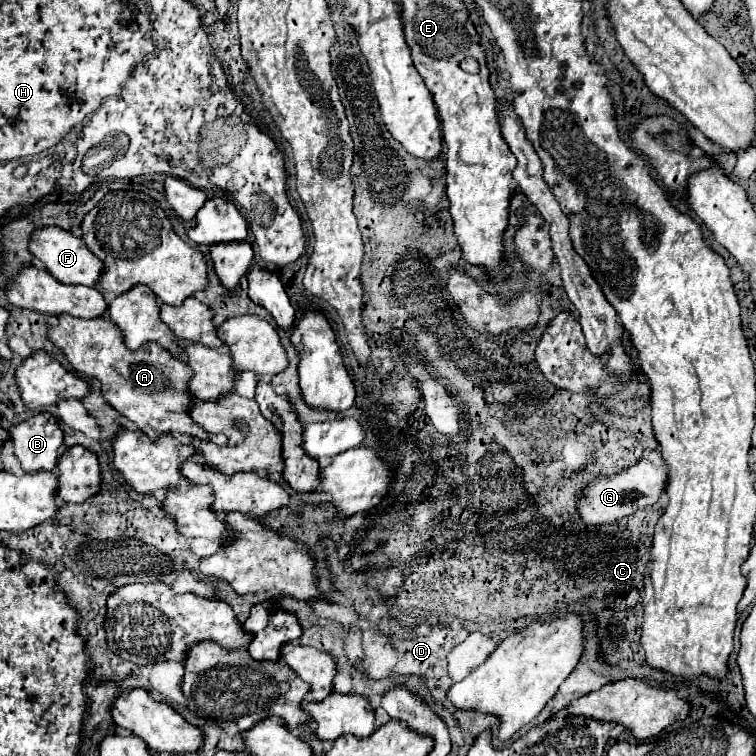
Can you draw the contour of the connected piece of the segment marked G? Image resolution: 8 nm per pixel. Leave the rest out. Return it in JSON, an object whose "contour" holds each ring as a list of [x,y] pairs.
{"contour":[[[642,459],[640,463],[622,471],[620,475],[594,479],[590,483],[590,487],[584,491],[584,497],[580,499],[580,515],[590,525],[616,523],[618,519],[634,513],[636,509],[656,503],[662,497],[662,493],[666,491],[666,481],[668,481],[666,465],[652,465],[650,461]]]}

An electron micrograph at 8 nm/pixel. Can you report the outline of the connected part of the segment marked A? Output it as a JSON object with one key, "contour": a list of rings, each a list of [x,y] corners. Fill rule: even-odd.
{"contour":[[[58,317],[58,325],[50,325],[50,341],[62,349],[70,365],[86,375],[88,379],[98,379],[102,383],[104,399],[124,417],[134,421],[150,439],[162,433],[180,433],[190,439],[212,441],[216,445],[226,445],[228,437],[212,435],[204,431],[190,417],[190,407],[194,403],[190,395],[188,381],[192,379],[192,369],[182,363],[176,355],[168,353],[156,343],[148,343],[136,351],[128,349],[122,331],[108,319],[78,319],[78,317]]]}

